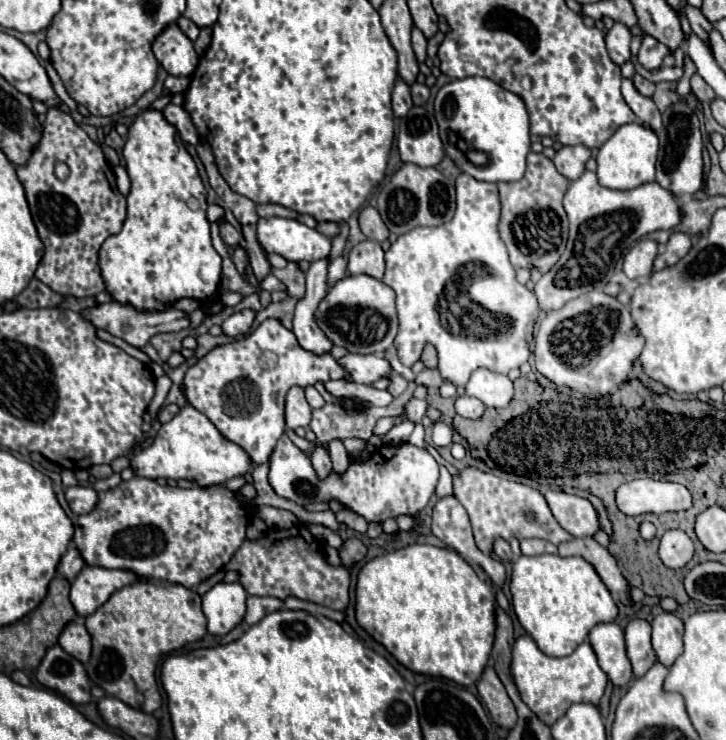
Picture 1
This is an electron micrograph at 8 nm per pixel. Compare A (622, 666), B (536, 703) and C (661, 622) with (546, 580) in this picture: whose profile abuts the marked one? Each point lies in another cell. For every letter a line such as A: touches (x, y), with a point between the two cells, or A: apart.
A: touches (599, 623)
B: touches (553, 655)
C: apart

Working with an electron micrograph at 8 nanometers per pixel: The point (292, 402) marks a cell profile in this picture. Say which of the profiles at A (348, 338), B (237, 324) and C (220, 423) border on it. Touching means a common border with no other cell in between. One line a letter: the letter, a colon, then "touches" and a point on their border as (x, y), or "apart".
A: apart
B: apart
C: touches (285, 401)

